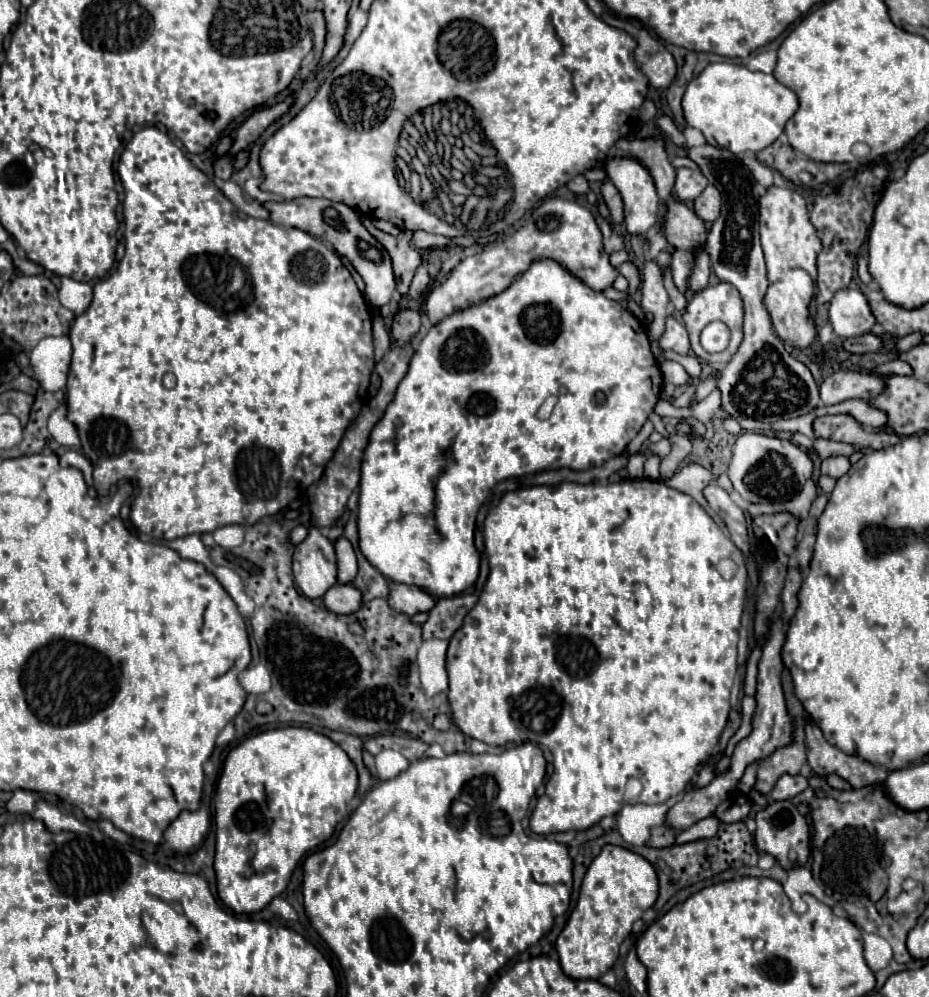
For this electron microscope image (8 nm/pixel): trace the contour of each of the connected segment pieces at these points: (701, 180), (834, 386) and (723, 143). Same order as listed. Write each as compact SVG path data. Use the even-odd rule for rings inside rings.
M678 168L676 182L674 182L674 196L680 202L692 202L694 198L698 198L704 192L706 184L708 184L708 180L704 178L704 174L700 174L700 170Z
M840 370L840 372L830 374L820 384L820 400L826 406L840 404L850 398L868 400L868 398L872 398L872 394L880 394L880 390L884 390L884 382L886 382L886 378L878 378L874 374Z
M732 62L708 64L686 88L682 98L684 120L700 130L708 144L728 148L734 154L758 152L770 146L782 132L784 124L796 112L798 98L780 84L772 74L752 72Z

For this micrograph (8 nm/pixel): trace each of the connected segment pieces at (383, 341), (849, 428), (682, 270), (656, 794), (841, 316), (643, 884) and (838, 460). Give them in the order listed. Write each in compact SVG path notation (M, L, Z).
M376 316L374 318L374 359L375 362L379 362L386 350L390 348L390 336L388 336L388 332L386 332L386 328L384 328L384 322L382 322L382 318L380 316Z
M820 416L814 420L816 438L828 438L844 444L852 444L860 450L864 448L882 448L882 438L876 438L874 432L864 430L860 422L852 416Z
M676 250L674 252L674 284L680 292L686 292L688 286L688 276L690 276L690 252L692 250Z
M624 480L624 482L614 482L614 484L574 484L574 482L562 482L554 486L532 486L532 488L522 488L522 490L508 491L498 500L498 504L487 513L483 522L484 546L488 554L488 564L490 564L490 574L488 580L482 588L482 594L476 602L476 606L466 614L464 626L450 638L448 644L448 656L446 656L446 672L448 672L448 702L452 706L452 718L454 724L468 736L482 740L490 746L504 746L508 742L536 742L540 746L546 746L552 750L554 756L554 774L550 776L546 784L546 792L538 798L538 804L530 816L530 830L536 834L554 834L554 832L568 832L568 830L586 830L594 824L598 824L606 816L614 816L624 808L624 786L628 778L640 778L644 784L644 792L636 798L630 800L630 804L664 804L666 800L680 796L686 786L690 784L692 776L698 774L700 766L710 758L714 752L720 734L728 722L728 712L730 712L730 690L734 684L734 678L737 676L737 658L738 658L738 628L741 626L741 617L744 612L744 603L746 599L746 566L744 566L744 556L736 548L736 544L722 532L722 528L704 512L700 504L696 504L688 494L682 494L678 490L668 488L660 480Z
M856 288L838 290L830 300L828 316L832 316L832 328L836 336L862 336L872 330L876 320L868 310L868 300Z
M604 846L588 866L578 904L556 938L556 952L562 972L574 980L598 980L616 962L618 948L630 934L632 924L642 918L644 910L648 910L656 898L658 876L652 864L626 848Z
M830 457L822 461L820 466L820 473L821 475L838 479L848 472L848 468L850 468L850 460L848 460L848 457Z

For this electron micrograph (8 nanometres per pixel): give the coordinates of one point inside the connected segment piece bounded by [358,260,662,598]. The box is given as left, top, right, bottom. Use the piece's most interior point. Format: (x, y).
(484, 371)

